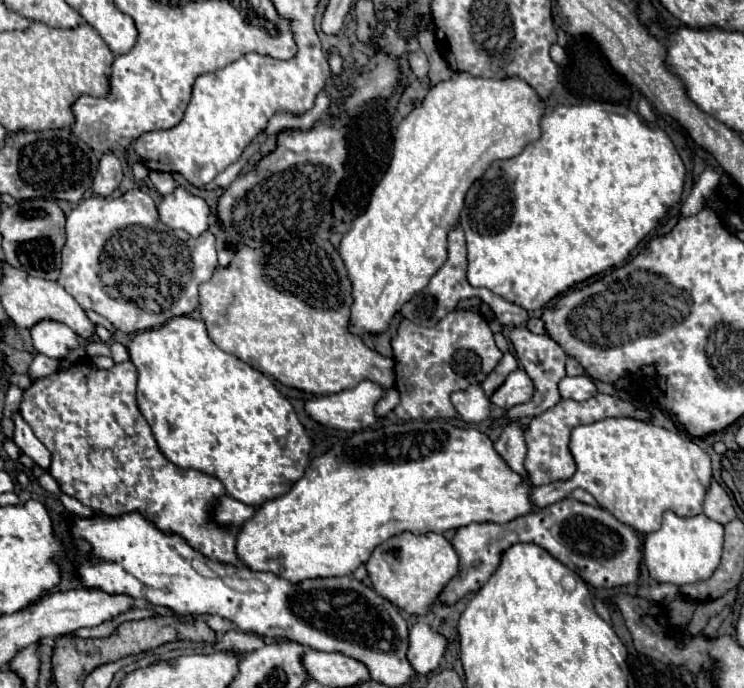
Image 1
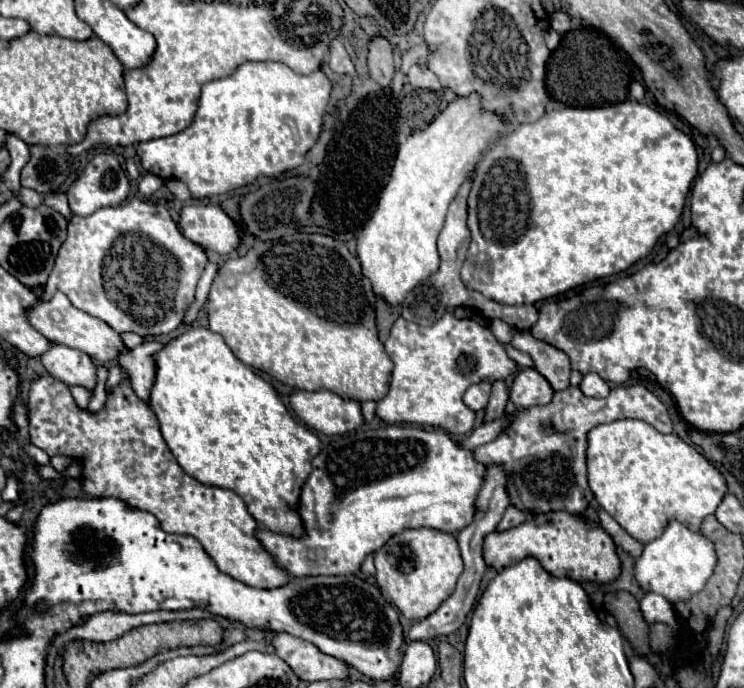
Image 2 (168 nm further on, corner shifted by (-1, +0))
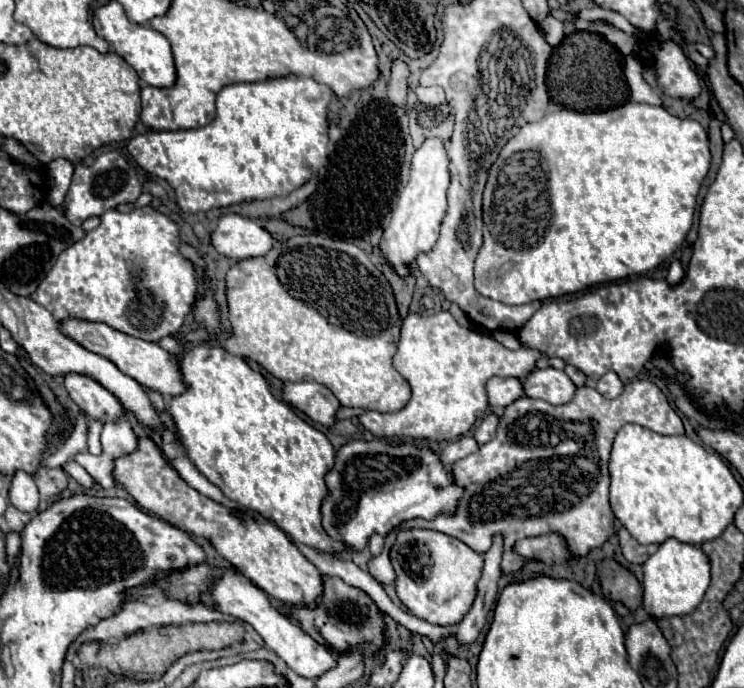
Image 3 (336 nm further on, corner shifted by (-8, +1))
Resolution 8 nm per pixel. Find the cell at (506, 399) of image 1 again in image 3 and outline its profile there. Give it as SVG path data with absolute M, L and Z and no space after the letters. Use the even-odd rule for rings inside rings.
M535 369L527 375L525 383L525 395L543 399L551 405L565 405L573 399L577 387L575 383L567 377L565 371L559 369Z

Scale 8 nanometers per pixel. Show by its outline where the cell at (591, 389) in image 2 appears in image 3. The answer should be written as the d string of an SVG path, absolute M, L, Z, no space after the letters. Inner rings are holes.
M609 371L605 373L599 381L597 381L597 391L607 397L607 399L615 399L623 393L623 383L621 379L615 375L615 371Z

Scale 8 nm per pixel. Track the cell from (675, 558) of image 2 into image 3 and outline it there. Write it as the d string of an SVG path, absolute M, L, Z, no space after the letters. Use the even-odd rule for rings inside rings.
M667 539L659 545L657 553L653 553L643 563L643 609L651 619L669 619L677 615L689 615L699 607L709 581L711 581L711 567L707 555L687 543L679 543L677 539Z

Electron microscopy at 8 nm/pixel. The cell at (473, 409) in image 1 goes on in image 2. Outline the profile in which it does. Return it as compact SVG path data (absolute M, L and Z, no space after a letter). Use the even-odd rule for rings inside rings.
M480 382L480 384L474 384L466 390L464 404L468 408L472 408L474 412L478 412L478 410L486 408L488 398L490 398L490 382Z

